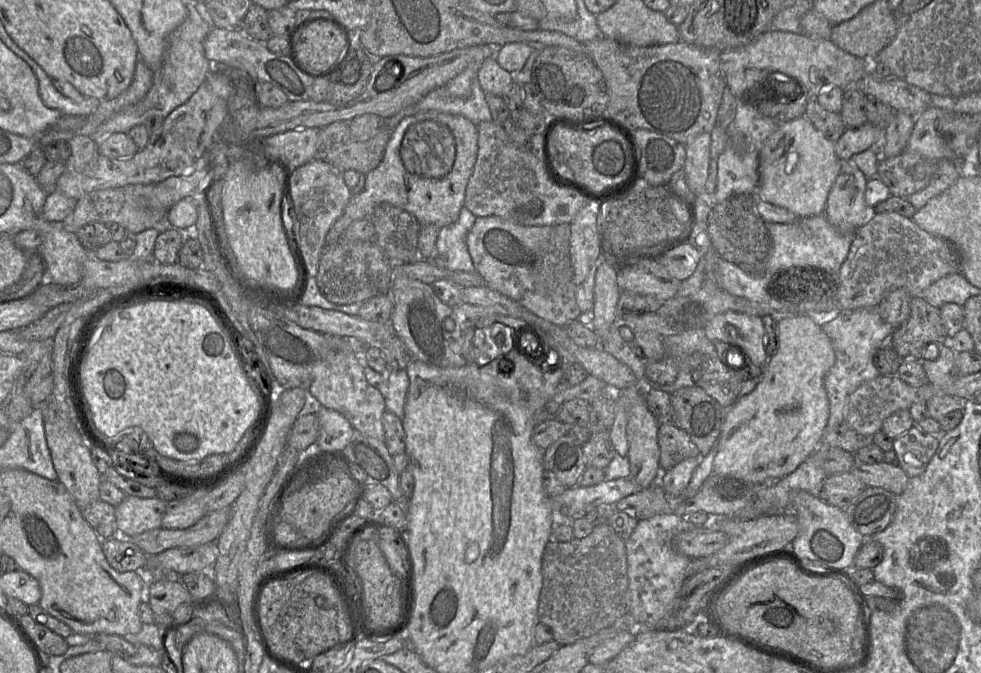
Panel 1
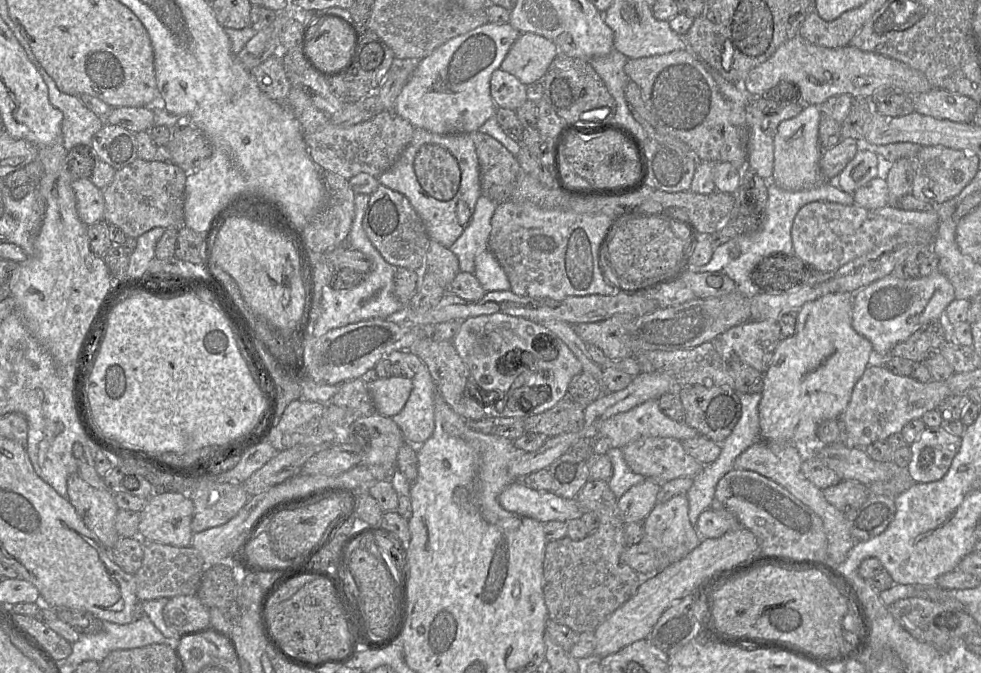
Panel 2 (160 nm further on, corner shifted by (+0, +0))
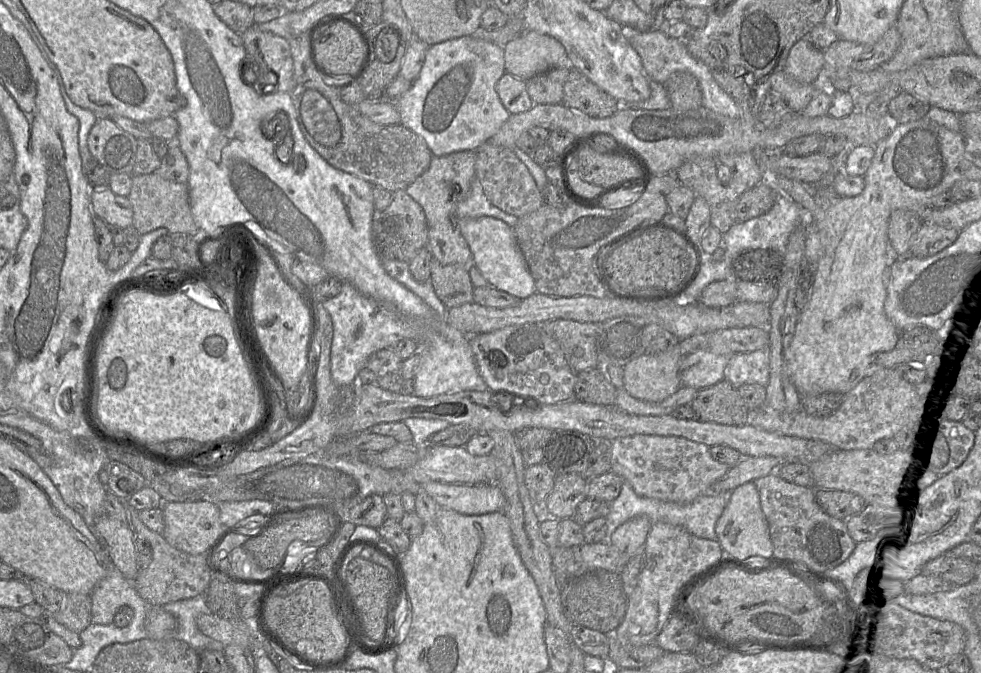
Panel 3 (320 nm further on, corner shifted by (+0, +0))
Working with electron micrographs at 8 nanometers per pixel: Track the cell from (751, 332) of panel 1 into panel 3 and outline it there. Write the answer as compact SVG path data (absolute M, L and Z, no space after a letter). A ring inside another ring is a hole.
M770 347L731 355L724 374L735 388L743 384L766 387L770 379Z

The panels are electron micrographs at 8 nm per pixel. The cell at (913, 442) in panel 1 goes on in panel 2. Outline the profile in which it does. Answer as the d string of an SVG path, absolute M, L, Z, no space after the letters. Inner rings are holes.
M944 426L926 427L917 440L909 444L912 457L907 470L915 483L929 483L942 479L961 443L961 437L951 434Z

